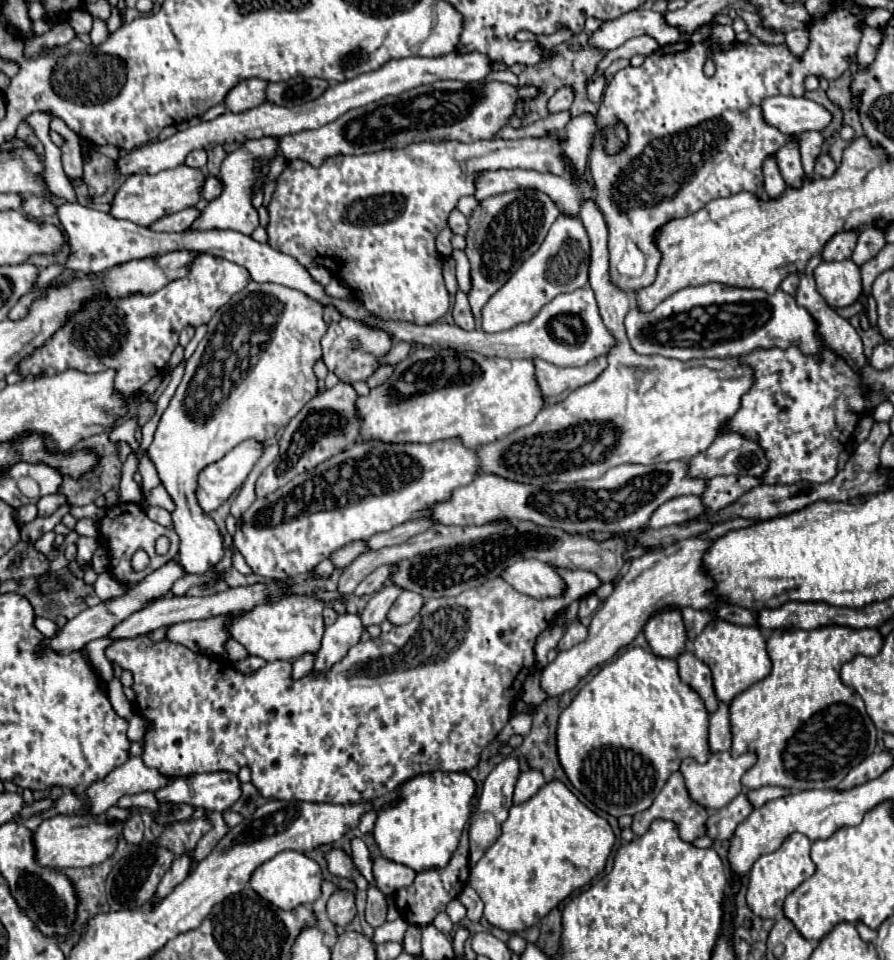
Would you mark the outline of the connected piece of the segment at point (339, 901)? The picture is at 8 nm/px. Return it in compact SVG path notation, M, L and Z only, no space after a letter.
M335 890L327 900L327 916L335 926L347 926L355 914L355 894L351 890Z

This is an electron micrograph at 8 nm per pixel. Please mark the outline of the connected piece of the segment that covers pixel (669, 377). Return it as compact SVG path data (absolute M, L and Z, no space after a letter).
M587 206L583 214L579 214L583 226L589 234L591 242L591 266L589 266L589 284L595 292L601 318L611 334L617 338L617 344L609 352L609 366L605 372L591 384L573 390L563 402L553 406L545 406L537 418L507 434L501 440L485 444L477 450L479 468L483 472L523 482L523 484L549 484L549 482L579 482L601 478L609 468L619 464L655 464L655 462L671 462L671 460L687 460L691 454L699 454L707 450L707 446L719 436L719 430L727 418L735 416L739 410L741 396L751 388L753 374L751 368L741 364L737 358L715 360L671 360L663 356L641 356L637 354L625 336L623 320L631 308L629 294L617 288L611 282L609 274L609 250L607 250L607 224L597 206Z

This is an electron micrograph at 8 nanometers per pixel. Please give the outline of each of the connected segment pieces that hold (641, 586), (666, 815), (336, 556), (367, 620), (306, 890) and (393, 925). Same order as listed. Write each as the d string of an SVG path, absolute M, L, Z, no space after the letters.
M689 538L675 542L659 552L649 552L641 558L635 558L627 574L615 586L615 592L601 604L597 614L593 616L587 640L569 650L561 650L557 658L543 668L539 686L547 694L547 698L559 698L563 692L575 688L579 680L585 678L595 666L611 660L621 648L637 638L637 634L643 630L645 622L653 614L665 608L681 610L689 606L703 610L715 604L717 598L713 594L707 594L715 584L699 570L699 562L703 562L703 550L707 550L707 542L711 540Z
M675 772L671 774L663 790L657 794L653 804L645 812L633 816L631 830L635 832L635 836L643 836L653 820L663 818L677 824L681 840L693 842L695 838L703 836L707 816L709 812L689 798L681 772Z
M363 540L351 542L351 544L343 546L343 548L339 548L337 552L333 552L333 554L331 554L331 562L333 562L335 566L339 566L339 568L345 568L345 566L349 566L349 564L351 564L359 554L363 554L363 552L367 552Z
M387 584L385 588L381 588L365 606L365 610L361 612L361 622L363 628L369 628L371 624L381 624L387 616L387 610L391 608L391 604L395 602L395 598L401 594L403 590L399 590L399 586L391 586Z
M295 850L279 852L275 858L261 864L251 876L251 888L261 898L265 898L267 902L271 902L281 910L293 910L301 904L313 904L321 896L321 882L323 882L323 876L321 876L319 864Z
M397 918L395 922L385 922L383 926L375 928L375 934L373 934L373 944L383 944L383 942L403 942L403 936L405 936L405 930L407 930L407 922L403 918Z

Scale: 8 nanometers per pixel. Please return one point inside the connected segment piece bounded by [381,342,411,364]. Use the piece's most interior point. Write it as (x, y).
(401, 349)

